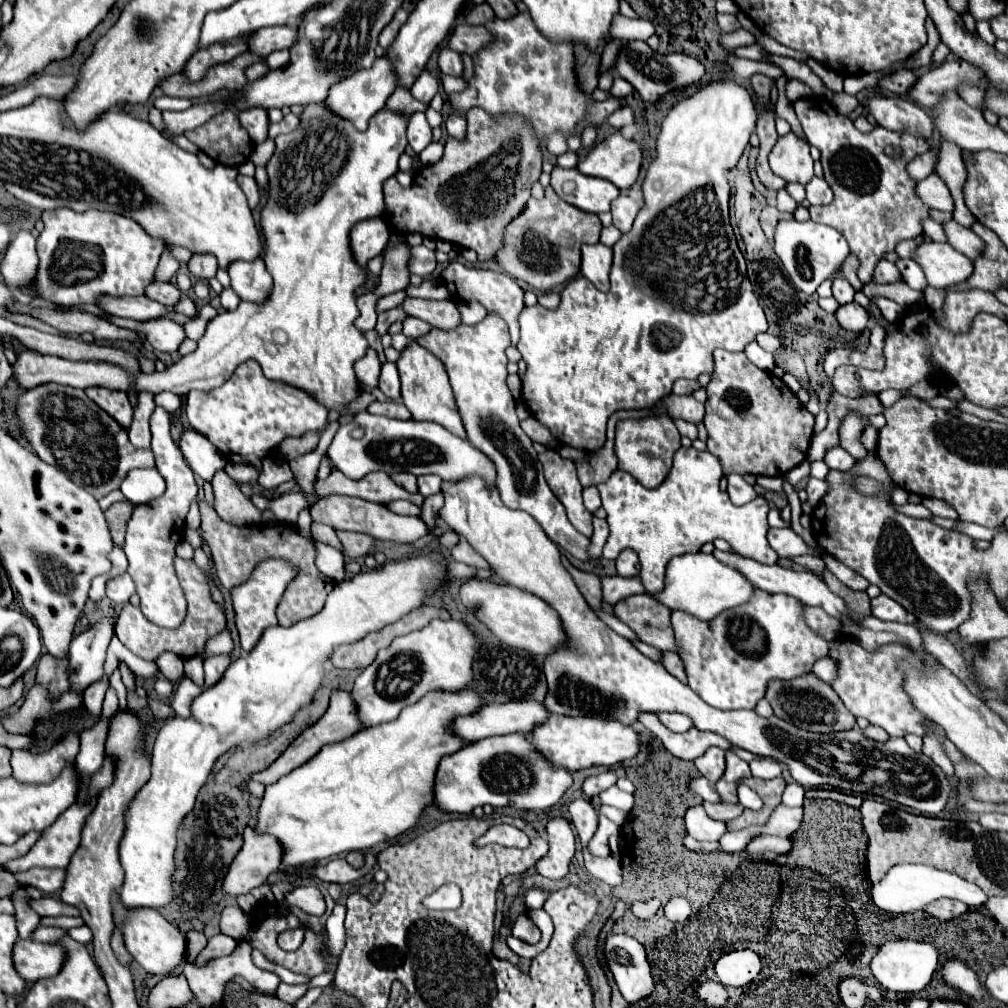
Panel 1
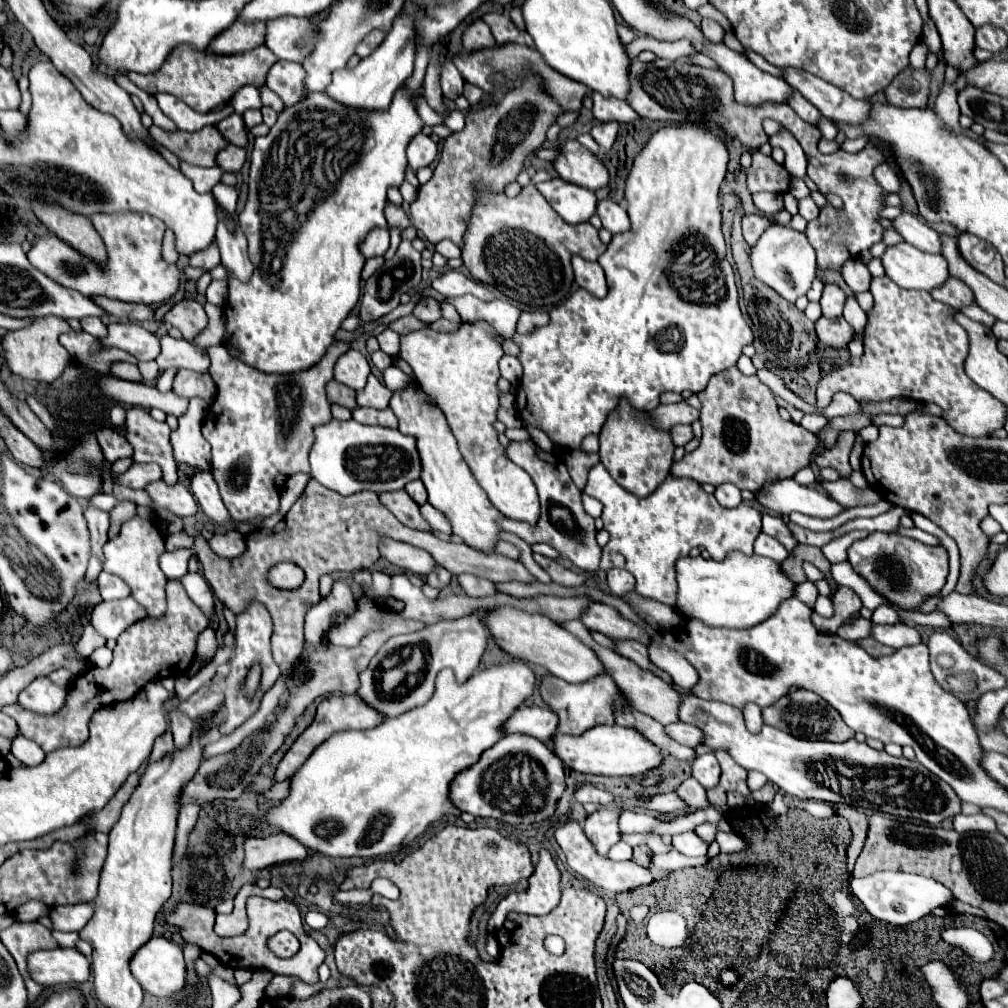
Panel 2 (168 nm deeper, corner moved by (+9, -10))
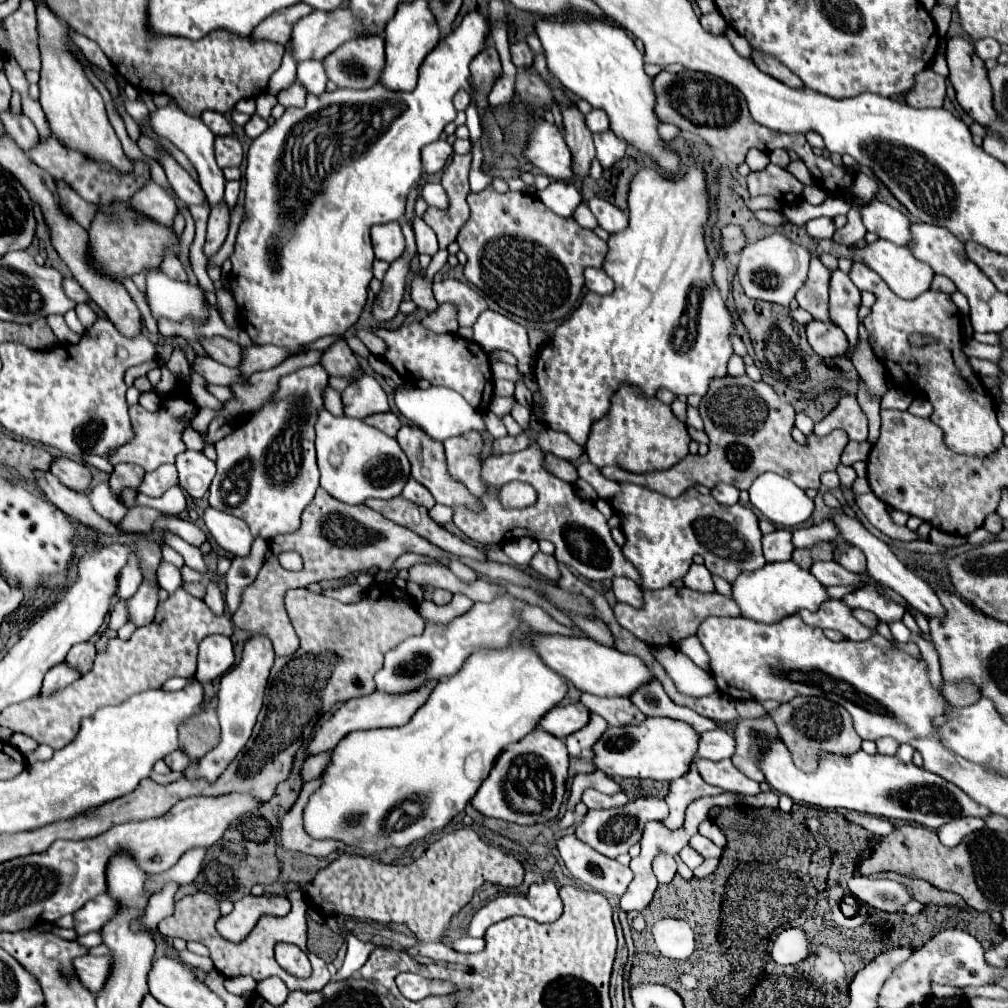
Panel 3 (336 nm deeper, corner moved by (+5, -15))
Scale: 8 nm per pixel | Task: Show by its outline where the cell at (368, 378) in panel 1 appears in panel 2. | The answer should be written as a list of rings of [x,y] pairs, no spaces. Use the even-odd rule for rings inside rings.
[[[348,349],[344,355],[340,355],[334,365],[334,379],[356,391],[366,385],[368,375],[370,375],[370,365],[366,357],[354,349]]]

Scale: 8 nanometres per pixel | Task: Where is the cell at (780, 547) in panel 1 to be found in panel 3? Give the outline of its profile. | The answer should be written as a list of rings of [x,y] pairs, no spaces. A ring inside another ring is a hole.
[[[778,528],[762,538],[762,546],[764,546],[766,562],[786,562],[792,558],[794,552],[792,532],[786,528]]]

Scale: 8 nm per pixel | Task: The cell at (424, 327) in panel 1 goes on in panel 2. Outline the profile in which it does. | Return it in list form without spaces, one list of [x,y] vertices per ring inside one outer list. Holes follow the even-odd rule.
[[[384,329],[380,335],[376,335],[376,339],[380,343],[380,349],[384,353],[388,353],[390,357],[396,357],[400,353],[400,335],[398,333]]]

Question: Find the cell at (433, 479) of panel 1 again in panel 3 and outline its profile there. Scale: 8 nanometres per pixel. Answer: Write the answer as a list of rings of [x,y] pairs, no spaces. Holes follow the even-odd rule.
[[[412,478],[408,480],[408,484],[404,486],[404,490],[402,490],[400,496],[406,498],[406,500],[410,500],[410,502],[414,502],[414,504],[418,504],[418,506],[428,508],[428,510],[436,504],[434,496],[432,496],[420,482],[416,482],[416,480],[412,480]]]

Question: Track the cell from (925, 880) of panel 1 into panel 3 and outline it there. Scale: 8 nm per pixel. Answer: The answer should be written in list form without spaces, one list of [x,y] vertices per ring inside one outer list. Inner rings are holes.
[[[854,876],[848,880],[848,888],[854,898],[884,912],[902,912],[902,906],[910,900],[906,888],[894,880]]]

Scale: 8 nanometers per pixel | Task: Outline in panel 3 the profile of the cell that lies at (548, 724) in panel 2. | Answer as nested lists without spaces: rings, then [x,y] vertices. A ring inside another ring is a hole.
[[[564,704],[564,706],[556,706],[552,708],[552,712],[548,712],[548,716],[544,716],[544,720],[540,722],[538,728],[544,728],[546,732],[552,732],[554,736],[566,738],[574,732],[578,732],[580,728],[584,728],[590,720],[590,714],[586,708],[578,706],[578,704]]]

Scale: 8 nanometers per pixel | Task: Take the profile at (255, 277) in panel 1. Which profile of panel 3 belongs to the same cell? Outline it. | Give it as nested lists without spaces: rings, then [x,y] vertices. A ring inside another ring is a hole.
[[[172,98],[166,106],[162,108],[156,108],[154,112],[148,114],[148,120],[146,120],[146,126],[160,138],[172,142],[180,152],[184,152],[188,156],[188,160],[192,162],[192,166],[196,168],[198,172],[198,182],[200,186],[204,188],[206,196],[208,196],[208,202],[210,204],[218,204],[224,200],[224,174],[222,170],[218,168],[216,164],[216,158],[214,158],[214,134],[208,130],[208,126],[200,120],[200,118],[194,118],[190,114],[186,114],[178,102]]]

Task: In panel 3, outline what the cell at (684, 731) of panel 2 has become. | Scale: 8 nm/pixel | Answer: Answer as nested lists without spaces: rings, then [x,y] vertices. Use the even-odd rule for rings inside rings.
[[[714,730],[714,732],[702,734],[698,756],[708,758],[708,760],[724,760],[724,758],[730,758],[734,750],[736,750],[734,736],[724,730]]]

